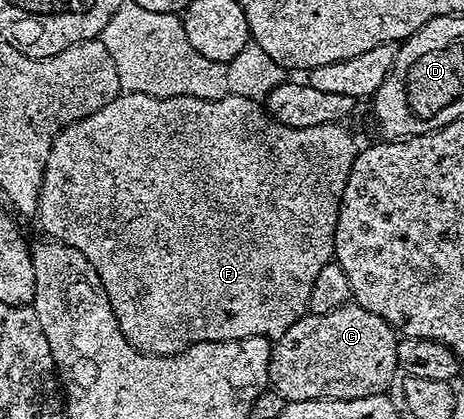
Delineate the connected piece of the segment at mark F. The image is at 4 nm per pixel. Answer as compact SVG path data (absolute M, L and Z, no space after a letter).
M121 92L114 100L110 100L110 104L98 108L98 112L94 112L77 122L72 122L66 129L60 131L50 148L50 156L46 160L46 168L44 169L42 184L40 185L40 202L34 211L34 218L40 221L40 226L48 233L45 235L49 239L64 242L70 248L78 248L78 252L82 252L82 256L86 256L86 260L90 260L90 264L98 272L98 276L106 288L106 296L110 300L110 308L118 320L118 328L122 332L122 336L126 336L126 340L135 350L140 350L143 354L177 354L185 350L186 347L193 346L199 342L225 342L226 340L242 340L250 336L275 340L283 336L286 328L290 328L290 324L294 324L299 318L304 317L308 310L310 288L313 287L315 277L318 276L318 272L322 272L324 265L333 261L334 258L332 249L334 248L336 221L340 211L340 197L346 188L346 180L350 176L350 168L354 164L358 153L358 145L356 146L355 140L343 130L344 128L340 124L311 126L310 128L290 128L277 122L275 117L269 114L267 109L257 99L238 96L237 94L227 94L222 100L198 100L194 96L155 98L145 94Z

